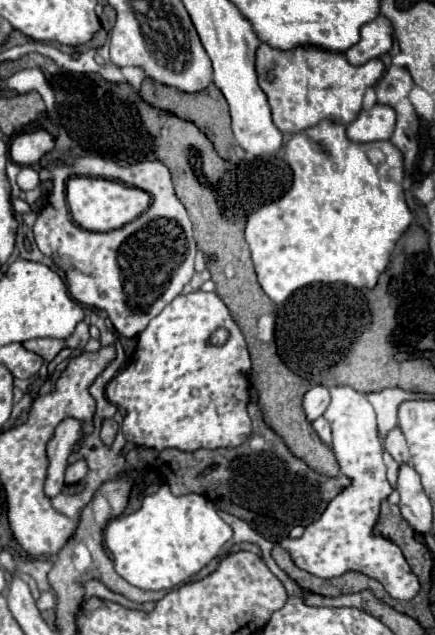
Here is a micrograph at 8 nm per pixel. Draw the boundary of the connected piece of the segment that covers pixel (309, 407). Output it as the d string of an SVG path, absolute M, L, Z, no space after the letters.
M313 386L303 398L303 410L309 422L323 416L327 406L329 406L329 390L325 386Z

